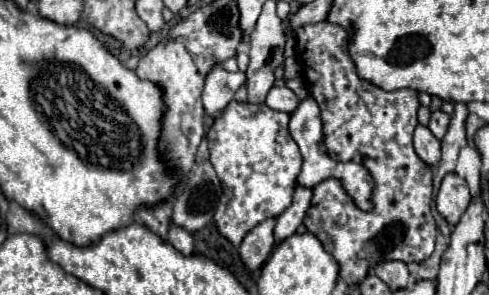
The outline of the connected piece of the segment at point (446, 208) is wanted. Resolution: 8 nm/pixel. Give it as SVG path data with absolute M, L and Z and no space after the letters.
M447 174L447 178L443 178L443 182L441 182L435 202L437 202L439 214L453 228L465 214L467 206L471 204L471 194L469 194L467 182L463 178L459 178L457 174Z

